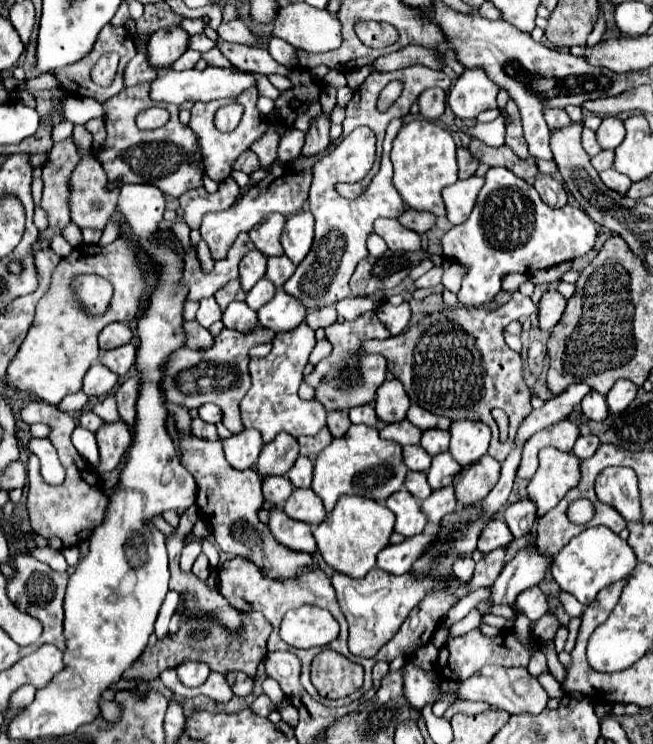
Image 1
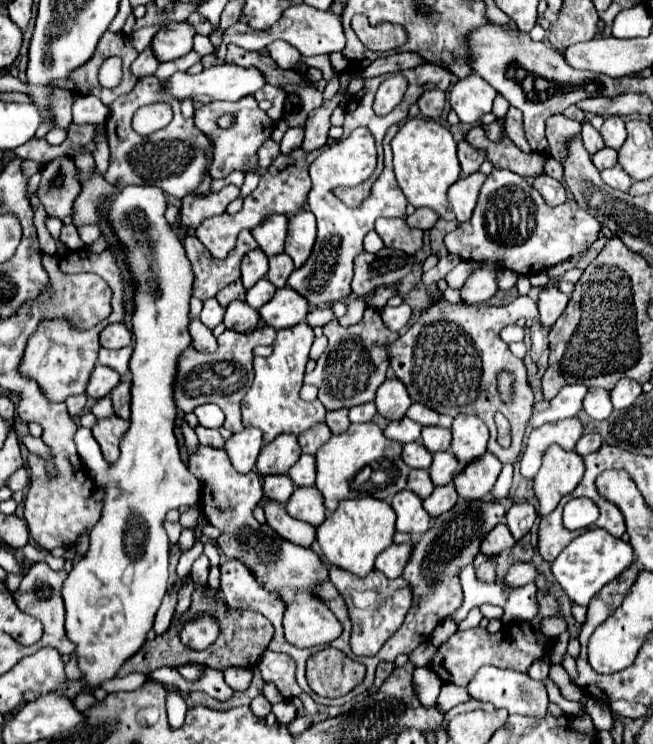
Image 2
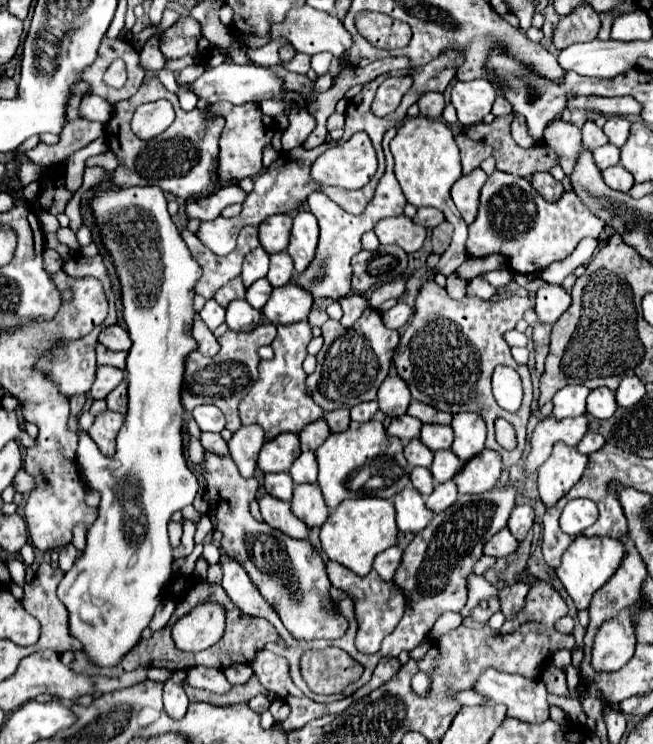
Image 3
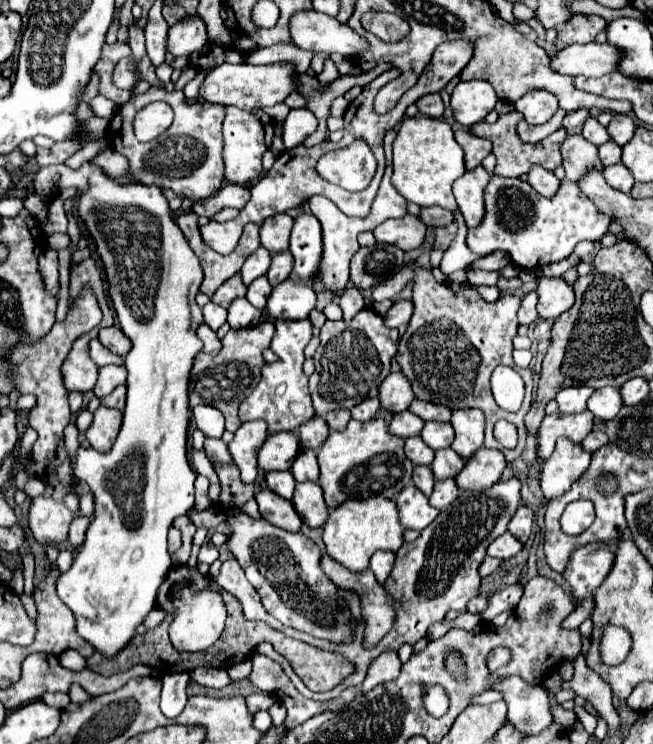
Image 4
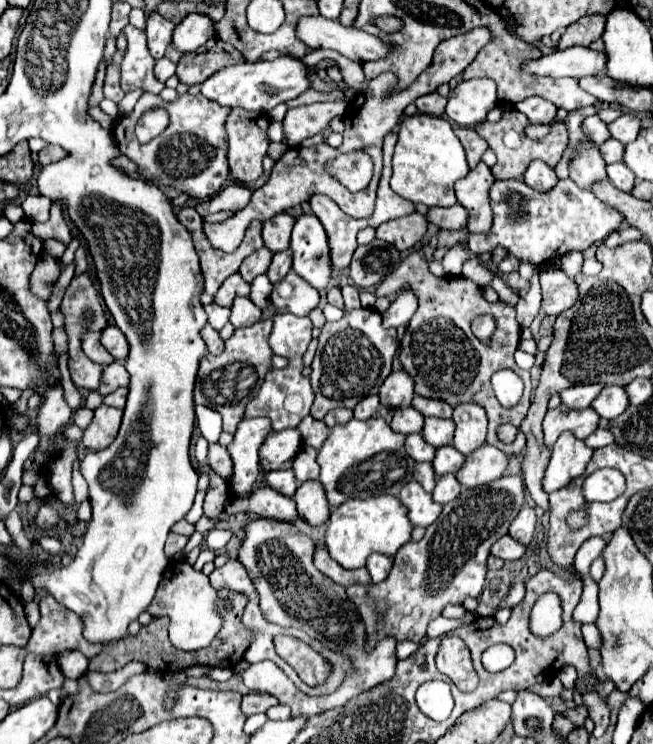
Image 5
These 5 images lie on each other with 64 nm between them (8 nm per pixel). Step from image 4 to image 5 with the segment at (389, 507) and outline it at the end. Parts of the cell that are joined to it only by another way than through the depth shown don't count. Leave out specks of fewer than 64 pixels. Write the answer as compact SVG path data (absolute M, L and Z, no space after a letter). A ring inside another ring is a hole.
M371 496L367 499L350 498L338 506L328 520L326 548L330 556L344 568L354 570L366 566L366 558L374 552L394 556L402 544L410 540L412 524L408 524L408 512L394 496Z

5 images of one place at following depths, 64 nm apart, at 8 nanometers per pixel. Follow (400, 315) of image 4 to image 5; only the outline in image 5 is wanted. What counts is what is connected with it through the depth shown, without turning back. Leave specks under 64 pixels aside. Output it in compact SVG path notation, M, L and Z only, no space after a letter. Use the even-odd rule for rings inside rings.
M402 290L396 300L390 304L390 308L382 314L384 328L398 328L402 324L408 324L412 314L418 308L418 300L412 290Z

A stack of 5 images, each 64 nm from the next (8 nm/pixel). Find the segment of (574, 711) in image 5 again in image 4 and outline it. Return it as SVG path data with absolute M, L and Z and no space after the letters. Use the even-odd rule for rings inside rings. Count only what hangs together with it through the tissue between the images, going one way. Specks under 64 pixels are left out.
M552 706L550 710L552 710L554 722L558 722L558 724L562 724L566 728L570 728L570 724L576 722L576 714L572 710L564 710L562 706Z

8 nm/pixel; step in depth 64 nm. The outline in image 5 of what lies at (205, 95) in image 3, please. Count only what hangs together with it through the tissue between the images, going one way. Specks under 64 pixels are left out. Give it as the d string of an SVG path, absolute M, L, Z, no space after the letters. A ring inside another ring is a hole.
M280 56L270 62L242 62L226 66L214 72L204 84L202 94L208 100L218 102L228 108L244 108L252 112L268 112L280 102L288 102L308 90L308 70L304 64L292 56Z

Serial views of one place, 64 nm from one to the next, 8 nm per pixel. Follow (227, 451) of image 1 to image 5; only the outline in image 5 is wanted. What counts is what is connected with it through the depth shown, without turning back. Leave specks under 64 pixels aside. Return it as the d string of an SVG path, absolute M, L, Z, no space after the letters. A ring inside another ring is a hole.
M244 418L238 424L234 440L228 444L228 452L234 462L232 494L240 496L252 490L252 484L258 476L258 448L264 438L270 434L272 426L264 418Z

